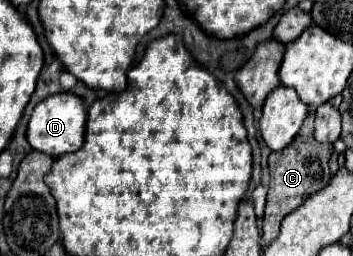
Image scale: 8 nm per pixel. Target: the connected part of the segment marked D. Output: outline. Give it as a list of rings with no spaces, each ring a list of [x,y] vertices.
[[[67,91],[49,95],[41,103],[37,103],[33,109],[33,115],[27,125],[27,141],[35,151],[43,151],[51,155],[53,159],[57,159],[59,155],[77,151],[83,145],[85,121],[87,121],[87,111],[83,107],[81,97]]]

